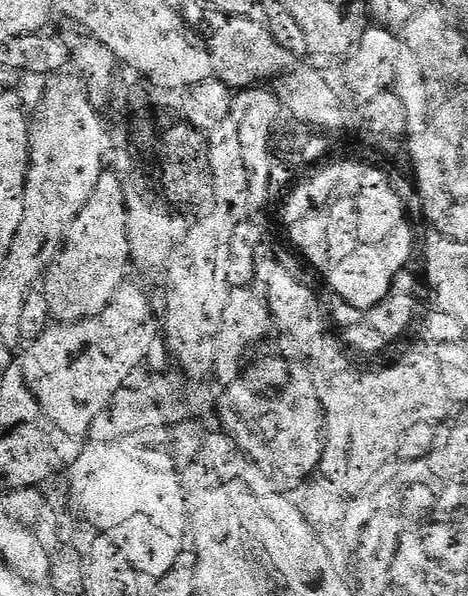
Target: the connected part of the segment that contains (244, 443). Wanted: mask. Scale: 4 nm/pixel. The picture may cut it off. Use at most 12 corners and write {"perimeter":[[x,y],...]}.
{"perimeter":[[304,363],[251,364],[215,405],[255,494],[318,471],[323,417]]}

